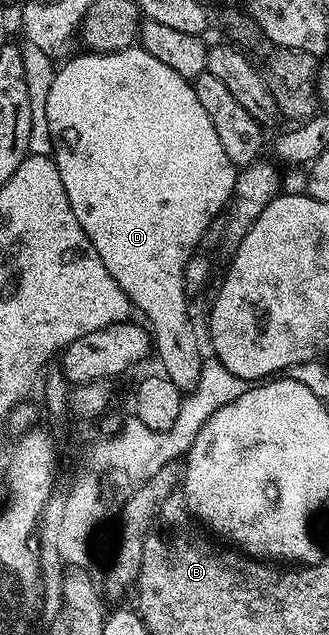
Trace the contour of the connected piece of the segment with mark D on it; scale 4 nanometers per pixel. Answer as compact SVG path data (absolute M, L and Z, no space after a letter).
M131 48L115 54L82 52L79 58L74 58L63 66L59 65L55 79L52 80L52 88L48 91L47 118L51 136L56 143L56 161L60 168L60 180L64 180L64 192L68 192L68 204L72 204L72 212L76 212L76 220L80 220L80 228L84 228L88 240L96 248L98 258L104 264L104 268L108 268L112 280L116 280L116 284L120 284L120 288L128 296L131 307L137 313L139 310L147 318L145 321L152 327L152 346L156 351L156 358L158 354L159 360L162 361L161 369L166 377L182 391L189 391L192 386L190 366L193 368L202 366L204 358L203 355L198 355L198 334L190 323L189 312L186 311L186 301L188 301L186 265L201 247L202 237L208 224L212 224L212 220L227 209L238 179L238 170L224 153L224 147L216 137L216 128L212 128L212 120L208 120L208 112L204 112L200 100L196 100L194 87L184 76L172 72L168 64L160 64L160 60L156 60L156 56L152 56L147 50Z

